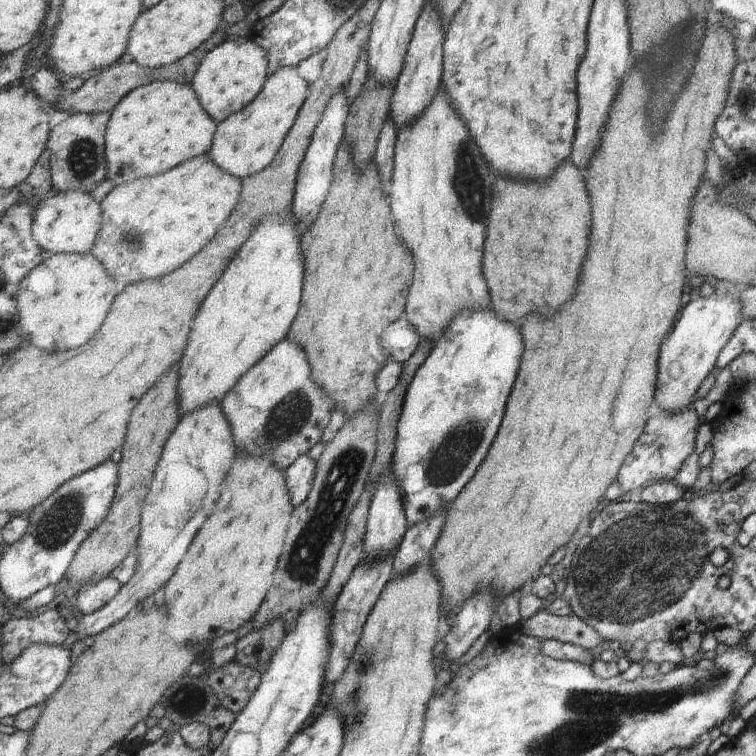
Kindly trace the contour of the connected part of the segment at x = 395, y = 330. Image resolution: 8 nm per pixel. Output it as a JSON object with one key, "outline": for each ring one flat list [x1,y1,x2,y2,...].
{"outline":[[397,320,383,333,383,350,391,360,405,364,417,352,422,338,417,328,406,320]]}

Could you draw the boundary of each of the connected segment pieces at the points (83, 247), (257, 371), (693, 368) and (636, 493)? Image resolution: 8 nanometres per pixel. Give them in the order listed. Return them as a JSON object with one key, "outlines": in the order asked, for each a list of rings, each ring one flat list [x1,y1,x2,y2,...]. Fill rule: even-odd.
{"outlines":[[[85,190,59,191,46,196,36,206,33,221,33,236,43,250,57,253,87,254,94,248,103,224,103,208,90,192]],[[288,338,279,342,261,362,257,362,235,388,223,399,223,414,231,423,231,432,235,437,238,454,245,452,249,456,271,460,279,470,286,471,303,454,307,454,313,446,317,446,327,426,331,424,331,416,336,409,333,398,311,378,311,365,307,360,307,352]],[[724,288,723,296,713,293,709,297,698,297,680,311,677,322,659,346,657,364,655,364,655,390,653,402,658,410,681,412,696,403,695,392,703,378,715,367,719,351,727,344,741,320,741,302,739,297]],[[653,481,643,487,622,493,623,500,630,500,631,503,647,503,650,505,664,505,677,502,684,490,681,487,673,486,670,481]]]}

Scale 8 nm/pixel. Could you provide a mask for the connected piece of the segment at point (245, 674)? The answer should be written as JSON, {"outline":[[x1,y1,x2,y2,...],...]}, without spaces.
{"outline":[[233,660,221,668,212,666,206,681,213,688,221,706,239,714,245,710,245,706,261,686,262,674]]}

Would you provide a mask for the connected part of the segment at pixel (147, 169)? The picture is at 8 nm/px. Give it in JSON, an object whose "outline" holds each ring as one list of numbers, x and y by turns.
{"outline":[[159,80,140,86,127,94,111,112,106,132,107,178,119,186,139,180,139,178,157,176,182,165,201,154,207,154,214,145,218,122,203,110,198,95,192,85,181,82]]}

